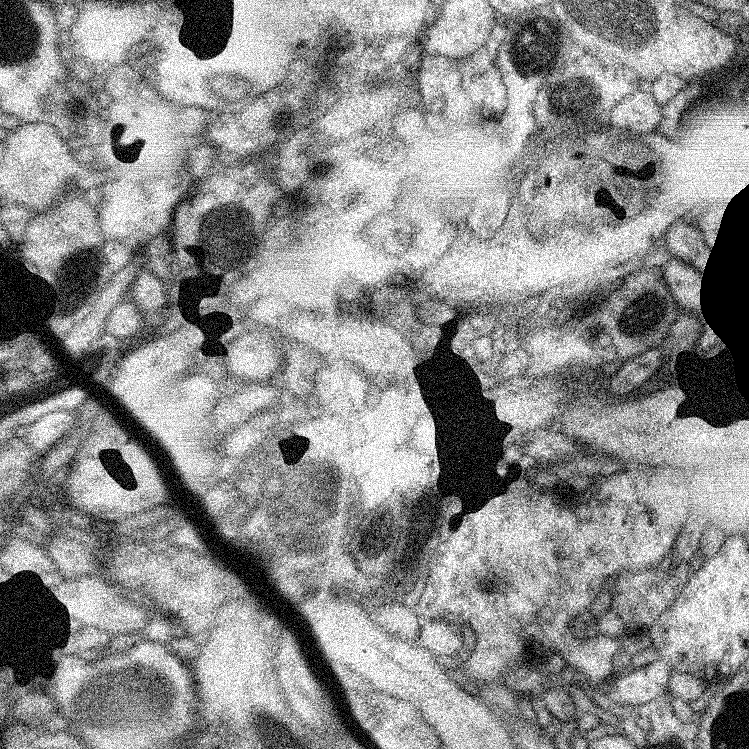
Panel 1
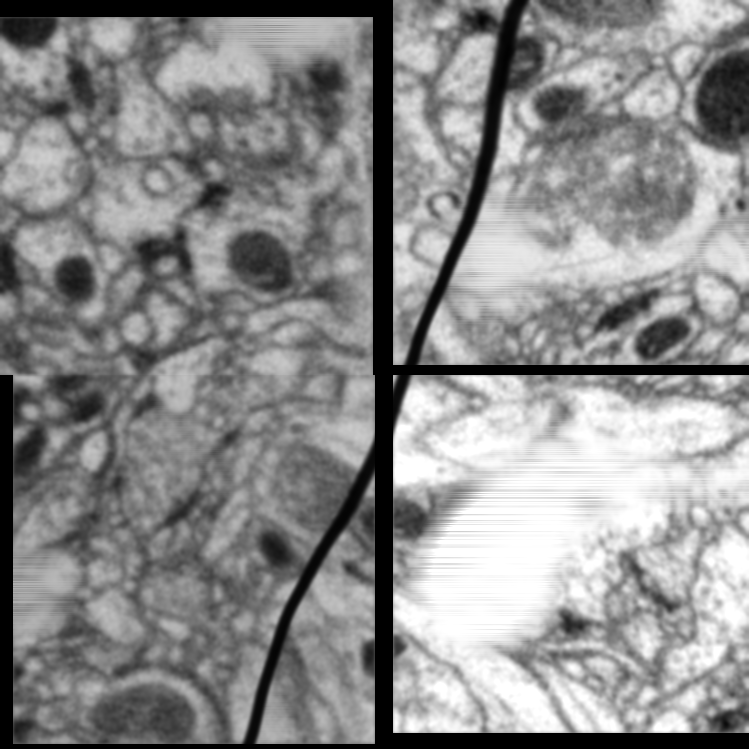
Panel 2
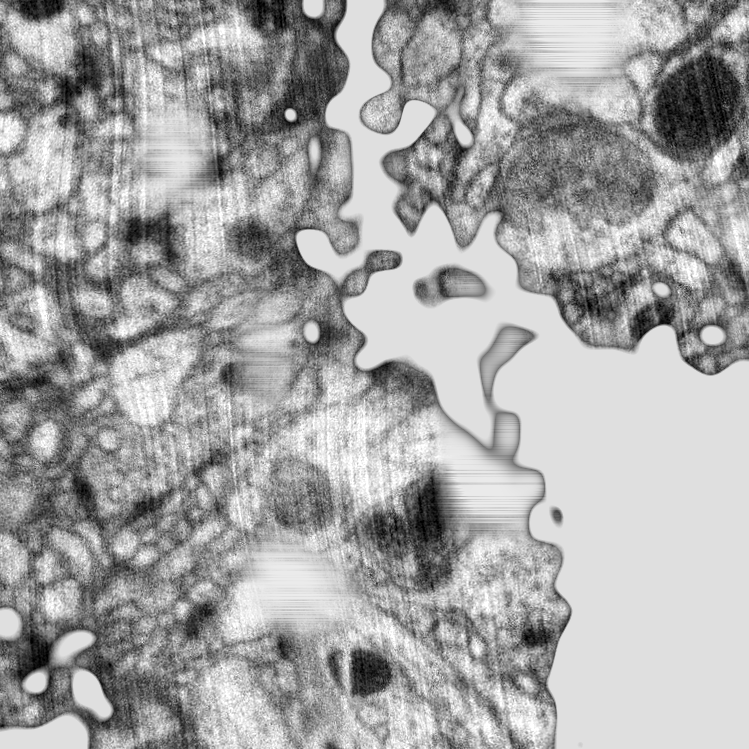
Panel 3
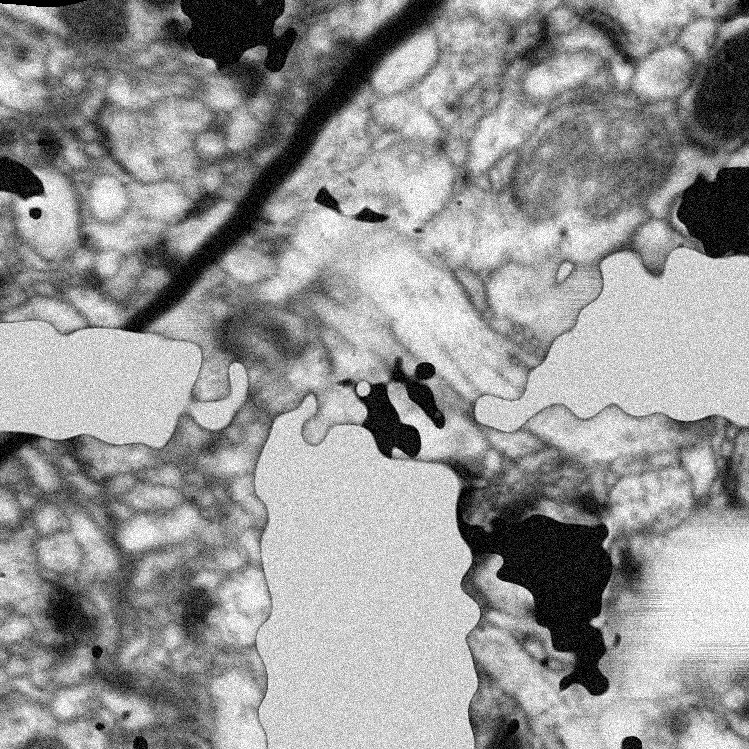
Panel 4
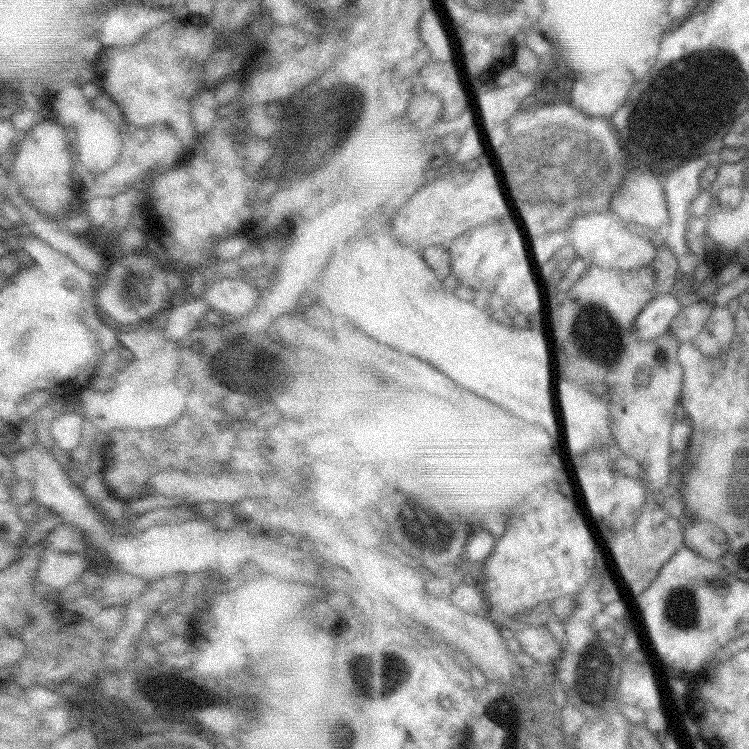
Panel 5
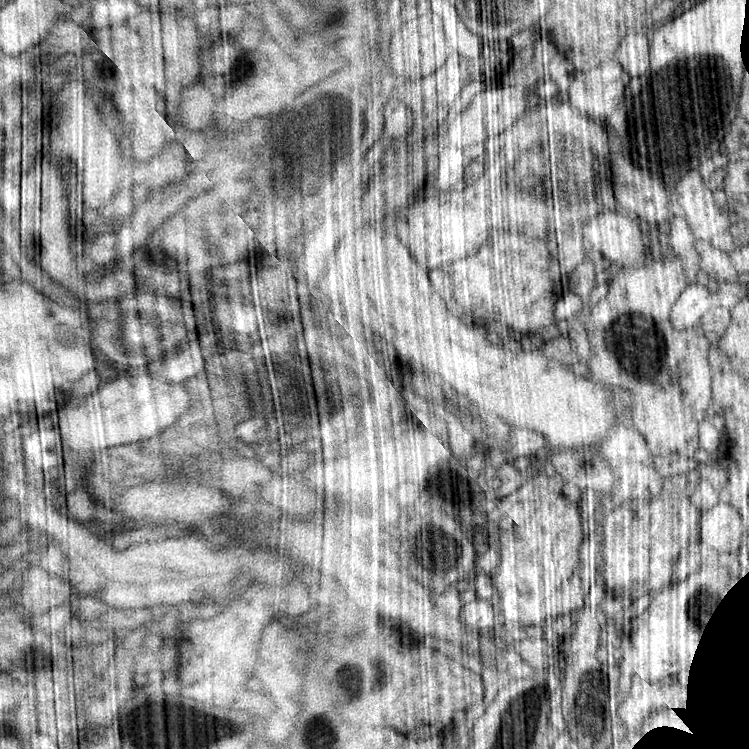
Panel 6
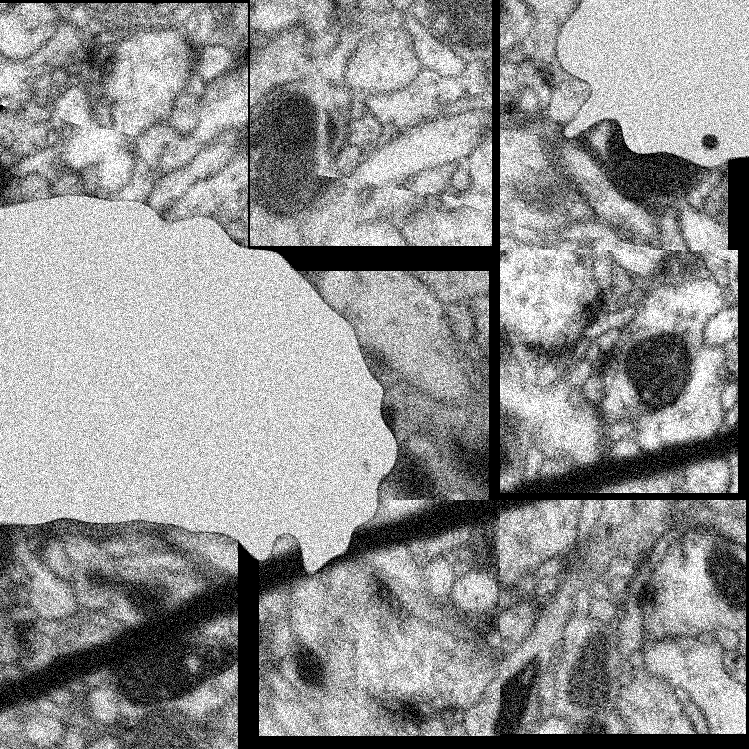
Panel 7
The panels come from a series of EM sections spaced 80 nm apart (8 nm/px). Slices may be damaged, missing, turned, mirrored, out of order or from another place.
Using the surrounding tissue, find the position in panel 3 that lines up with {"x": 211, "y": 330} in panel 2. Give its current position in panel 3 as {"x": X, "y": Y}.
{"x": 203, "y": 313}

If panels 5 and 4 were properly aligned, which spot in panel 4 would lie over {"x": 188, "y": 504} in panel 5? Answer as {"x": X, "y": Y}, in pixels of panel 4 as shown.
{"x": 167, "y": 481}

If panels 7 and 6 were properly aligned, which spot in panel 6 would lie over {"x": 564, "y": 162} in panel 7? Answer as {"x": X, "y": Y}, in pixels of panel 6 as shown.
{"x": 582, "y": 142}

